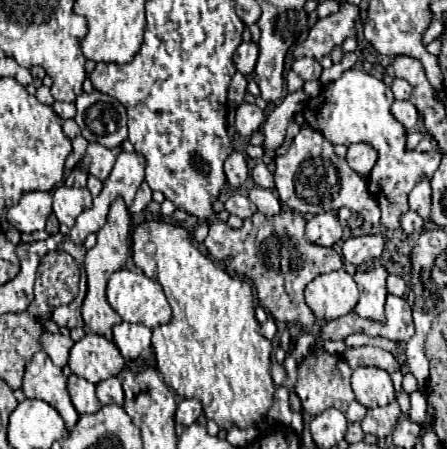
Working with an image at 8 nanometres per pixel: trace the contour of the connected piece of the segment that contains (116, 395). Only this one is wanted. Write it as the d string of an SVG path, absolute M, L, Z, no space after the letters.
M119 377L105 379L97 383L97 397L101 405L123 405L123 387Z

